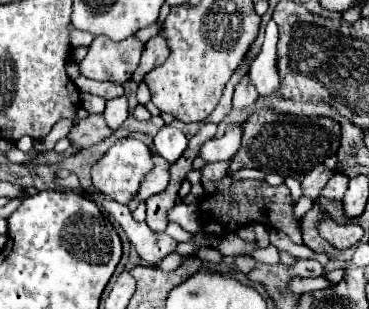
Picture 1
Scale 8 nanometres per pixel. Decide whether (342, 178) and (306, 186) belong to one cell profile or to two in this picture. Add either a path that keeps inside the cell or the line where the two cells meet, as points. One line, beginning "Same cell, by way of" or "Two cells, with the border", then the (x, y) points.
Two cells, with the border (320, 197), (321, 190), (325, 187), (325, 184), (327, 184), (329, 178), (335, 173), (335, 171)

